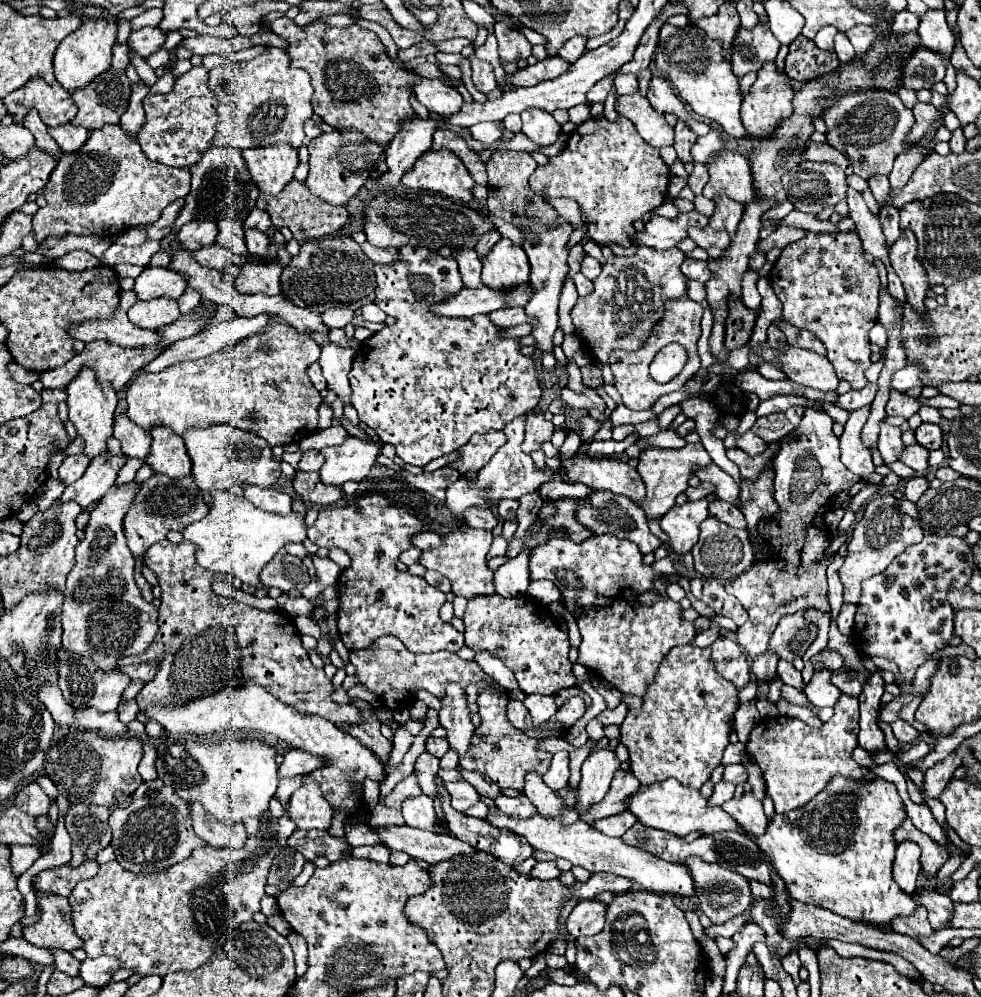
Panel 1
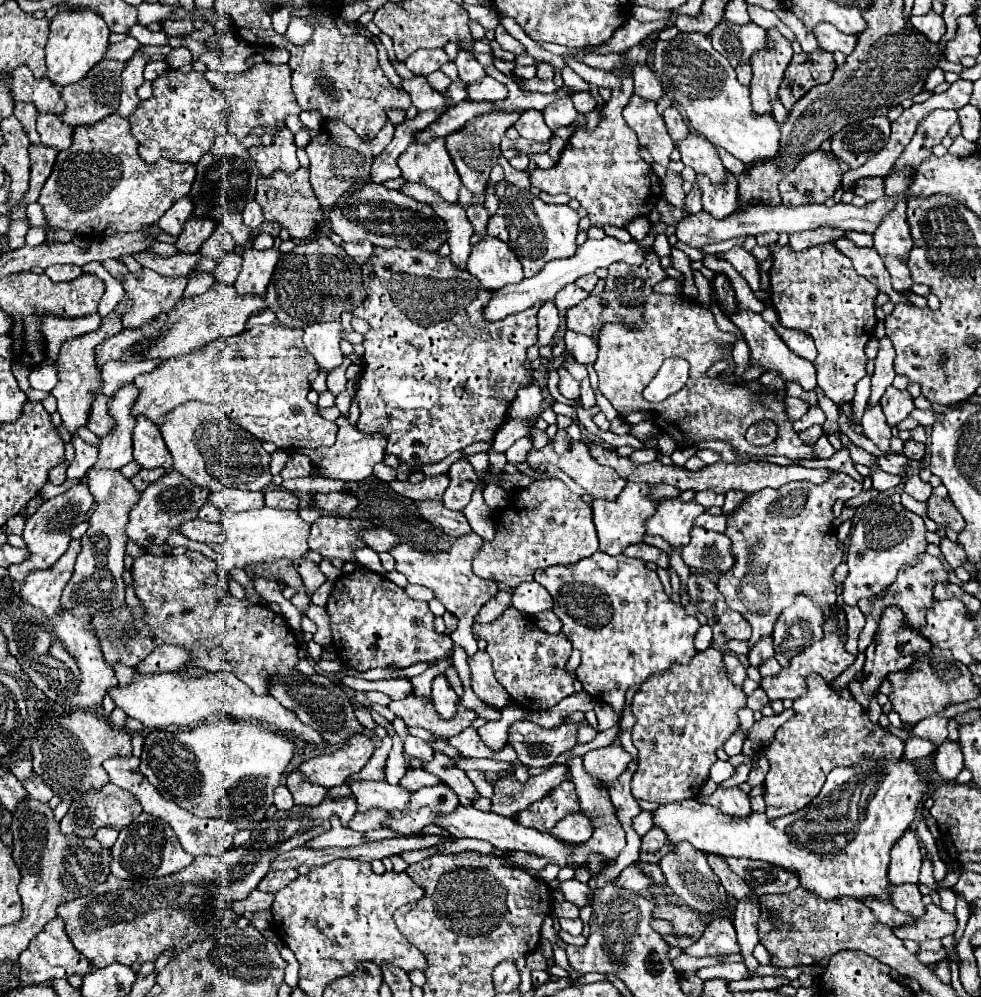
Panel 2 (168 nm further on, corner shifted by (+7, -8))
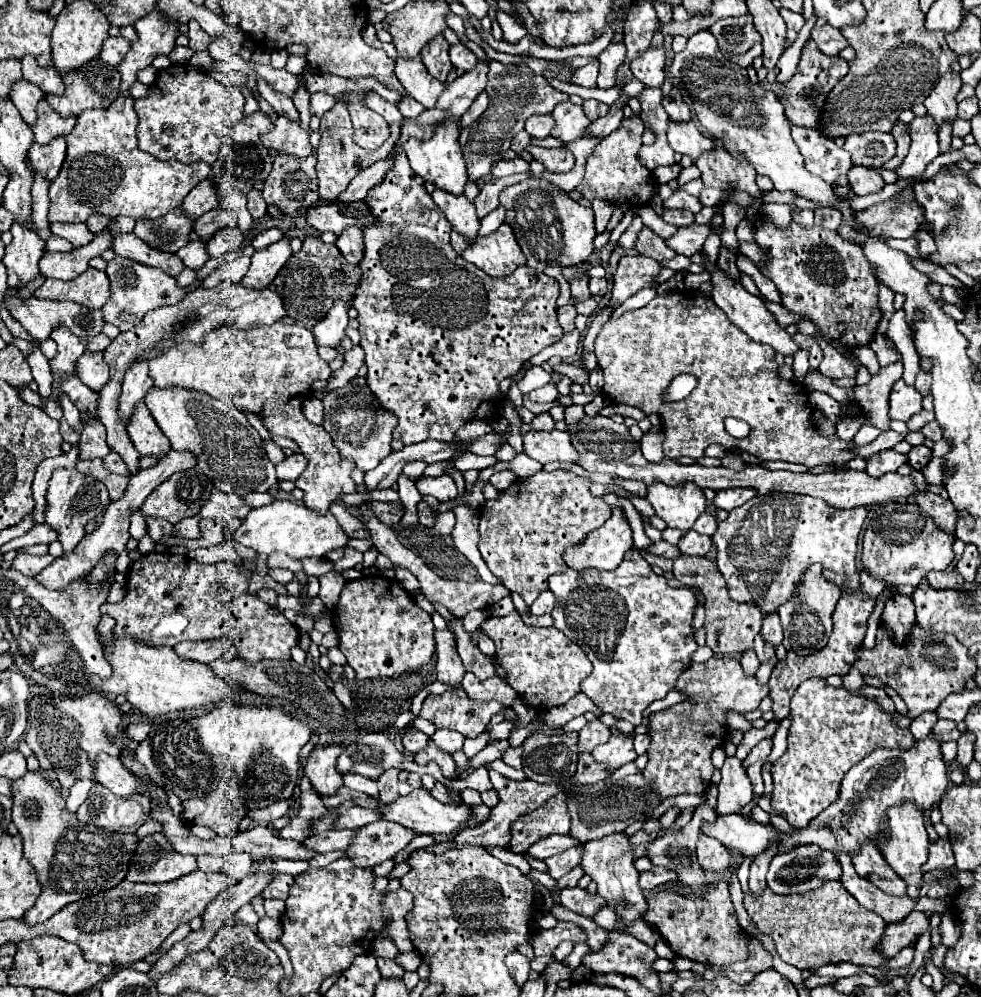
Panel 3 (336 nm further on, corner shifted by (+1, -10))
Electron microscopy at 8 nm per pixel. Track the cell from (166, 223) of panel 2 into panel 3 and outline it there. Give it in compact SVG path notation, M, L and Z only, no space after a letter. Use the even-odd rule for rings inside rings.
M204 180L194 190L190 190L186 200L182 202L182 212L186 212L186 216L190 216L192 220L198 220L204 212L212 210L216 204L218 200L214 188L208 180Z

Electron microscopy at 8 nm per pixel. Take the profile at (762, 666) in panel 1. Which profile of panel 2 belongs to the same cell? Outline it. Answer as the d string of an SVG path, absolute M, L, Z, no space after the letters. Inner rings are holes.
M764 636L764 638L760 638L760 640L752 646L748 660L750 660L750 664L752 664L752 666L756 666L756 668L758 668L758 666L760 666L766 658L770 658L770 656L774 656L772 636Z

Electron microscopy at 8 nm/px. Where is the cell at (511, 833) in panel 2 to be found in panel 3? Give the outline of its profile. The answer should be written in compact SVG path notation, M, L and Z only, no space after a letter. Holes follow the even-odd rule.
M342 786L342 788L338 790L338 794L334 794L334 796L330 796L330 798L324 798L324 804L326 804L326 808L334 808L334 806L338 806L338 804L342 804L344 800L350 800L350 798L354 798L354 800L356 800L360 806L364 806L364 808L382 810L386 820L400 822L400 824L404 824L404 826L408 826L408 828L412 828L412 830L416 830L416 832L446 834L446 836L450 836L450 834L454 834L456 830L466 830L466 828L470 828L468 822L470 822L470 818L472 818L472 808L470 808L468 804L458 804L458 806L454 806L454 804L442 804L442 802L438 802L436 798L432 798L432 796L430 796L426 790L422 790L422 788L412 790L408 796L400 796L398 800L394 800L394 802L390 802L390 804L382 804L382 802L376 802L374 798L370 798L370 796L366 796L366 794L352 792L350 788Z

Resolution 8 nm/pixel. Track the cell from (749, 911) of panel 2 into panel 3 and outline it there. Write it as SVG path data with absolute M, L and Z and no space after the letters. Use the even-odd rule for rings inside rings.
M770 848L768 852L764 852L762 856L758 856L752 866L750 866L750 892L752 894L762 894L766 888L766 872L768 872L768 864L774 856L774 848Z

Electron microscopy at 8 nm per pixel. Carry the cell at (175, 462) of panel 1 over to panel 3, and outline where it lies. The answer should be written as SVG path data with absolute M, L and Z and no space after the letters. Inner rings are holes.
M146 404L136 406L126 430L128 430L128 436L134 442L136 450L142 456L162 458L170 452L170 440L166 440L166 436L160 432L160 428L154 422Z

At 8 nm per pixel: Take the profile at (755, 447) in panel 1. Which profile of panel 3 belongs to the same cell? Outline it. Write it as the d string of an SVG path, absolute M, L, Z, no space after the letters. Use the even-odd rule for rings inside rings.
M674 292L674 294L666 294L666 296L656 296L650 304L638 308L638 310L630 310L626 314L622 314L618 320L608 320L602 328L602 332L598 334L596 338L596 350L594 350L596 358L598 358L598 364L602 366L602 372L604 372L604 394L614 400L616 404L630 404L630 406L638 406L640 410L644 410L646 414L660 414L662 418L662 430L664 430L664 454L666 458L680 458L680 456L688 456L688 458L702 458L704 456L704 450L708 444L722 444L726 450L744 450L748 454L754 454L762 460L786 460L786 462L796 462L796 464L804 464L808 468L814 468L814 466L820 466L820 464L846 464L854 458L854 454L850 452L850 448L854 446L854 442L844 442L840 440L838 436L820 436L814 428L814 422L812 422L812 408L810 408L810 402L808 402L808 394L804 390L802 384L794 384L790 380L782 380L778 376L778 364L774 360L774 350L768 346L768 344L760 344L760 342L754 342L750 340L742 330L734 328L734 324L730 324L730 320L726 320L726 314L710 300L710 296L704 296L700 292ZM682 372L688 372L688 374L694 374L698 378L698 386L690 392L688 398L680 400L680 402L670 402L670 404L664 404L662 402L662 392L664 388L670 384L670 380L676 376L676 374L682 374ZM732 416L732 418L740 418L744 422L750 424L750 434L742 440L736 440L732 438L726 428L724 428L724 420Z

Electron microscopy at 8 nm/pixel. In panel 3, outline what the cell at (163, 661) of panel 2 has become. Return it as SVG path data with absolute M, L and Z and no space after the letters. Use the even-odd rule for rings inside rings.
M218 638L208 642L180 642L174 646L174 652L184 660L196 660L202 664L210 664L220 658L232 646L230 638Z

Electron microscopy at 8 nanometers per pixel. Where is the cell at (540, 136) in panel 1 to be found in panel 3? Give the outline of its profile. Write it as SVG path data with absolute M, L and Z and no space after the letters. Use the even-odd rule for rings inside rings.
M550 114L546 116L532 116L526 120L526 132L532 136L532 138L546 138L550 136L550 130L554 126L554 118Z

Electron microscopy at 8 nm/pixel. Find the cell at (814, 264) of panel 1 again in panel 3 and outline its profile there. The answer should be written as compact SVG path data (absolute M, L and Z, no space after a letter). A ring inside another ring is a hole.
M762 220L756 224L754 240L770 256L762 274L776 284L782 306L788 312L810 318L816 326L814 338L824 352L824 360L818 370L828 378L856 378L860 360L854 350L868 346L874 340L882 318L876 278L870 274L862 248L846 242L838 232L820 226L804 230L794 222L788 230L776 230L770 222ZM834 342L846 348L846 354L840 352Z

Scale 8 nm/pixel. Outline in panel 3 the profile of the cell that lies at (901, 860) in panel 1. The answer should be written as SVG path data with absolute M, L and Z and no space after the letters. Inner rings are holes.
M906 802L898 808L888 810L888 822L890 822L890 838L880 844L880 850L886 858L886 862L894 868L898 876L906 880L906 884L922 884L922 864L926 864L928 856L928 834L924 828L924 812L920 812L912 802Z

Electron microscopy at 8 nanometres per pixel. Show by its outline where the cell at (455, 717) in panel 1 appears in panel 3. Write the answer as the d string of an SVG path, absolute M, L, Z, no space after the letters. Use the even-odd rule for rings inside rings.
M436 630L436 674L442 684L448 684L452 690L460 688L462 676L464 676L464 666L460 656L456 654L454 646L454 636L448 630Z

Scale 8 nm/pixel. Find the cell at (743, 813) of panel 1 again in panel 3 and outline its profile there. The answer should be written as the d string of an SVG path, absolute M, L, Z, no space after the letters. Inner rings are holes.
M736 756L726 758L722 766L722 780L718 784L716 812L718 814L742 812L742 808L750 804L750 800L752 800L752 786L742 768L742 762Z

